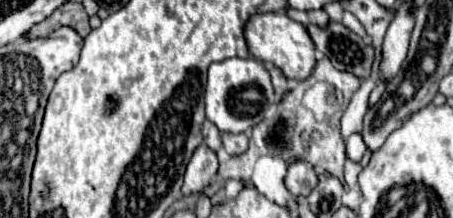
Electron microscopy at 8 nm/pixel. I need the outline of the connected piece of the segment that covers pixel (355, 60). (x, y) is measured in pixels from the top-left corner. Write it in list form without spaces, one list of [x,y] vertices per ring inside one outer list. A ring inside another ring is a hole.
[[[330,22],[326,30],[308,24],[306,30],[314,40],[316,48],[326,58],[330,58],[334,68],[350,72],[358,78],[370,76],[374,62],[374,48],[370,44],[364,44],[364,40],[356,36],[352,30],[348,30],[340,22]]]

